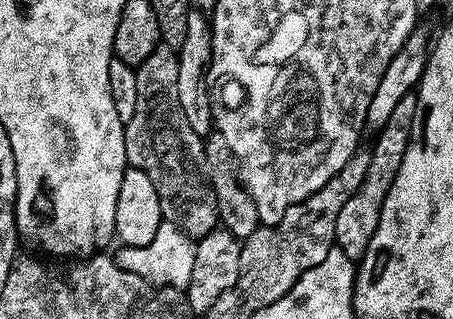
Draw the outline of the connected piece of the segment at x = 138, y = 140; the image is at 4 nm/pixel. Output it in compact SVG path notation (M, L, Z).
M164 43L157 46L143 63L136 66L137 98L135 99L135 115L125 122L125 159L132 168L143 171L155 183L155 191L159 195L159 207L164 220L179 227L188 237L200 239L215 228L219 220L216 205L216 193L205 162L205 142L187 123L187 115L183 115L183 107L179 103L179 59L177 50Z

